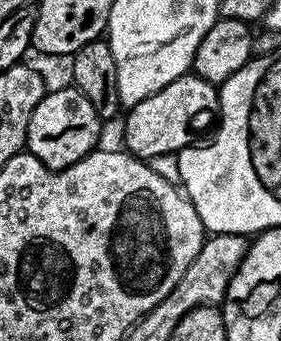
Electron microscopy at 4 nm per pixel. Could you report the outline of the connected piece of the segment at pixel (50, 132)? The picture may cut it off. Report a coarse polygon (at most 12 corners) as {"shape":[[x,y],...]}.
{"shape":[[74,86],[33,109],[25,147],[51,171],[100,146],[101,120]]}

